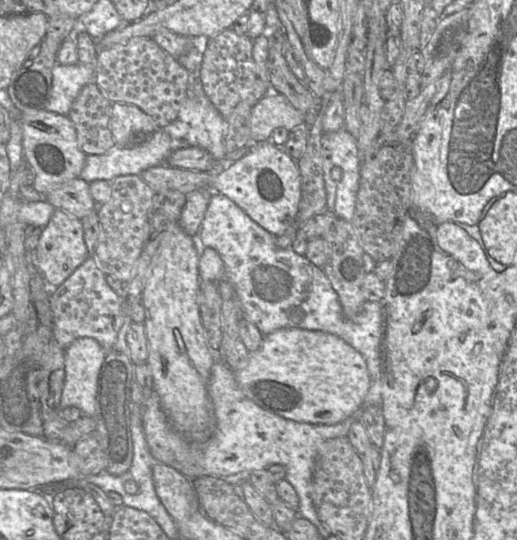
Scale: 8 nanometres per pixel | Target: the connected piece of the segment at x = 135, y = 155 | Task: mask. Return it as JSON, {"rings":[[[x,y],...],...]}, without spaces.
{"rings":[[[159,127],[135,147],[115,144],[105,154],[86,155],[79,178],[91,183],[94,180],[112,181],[122,175],[140,175],[150,167],[166,165],[172,152],[170,136]]]}

